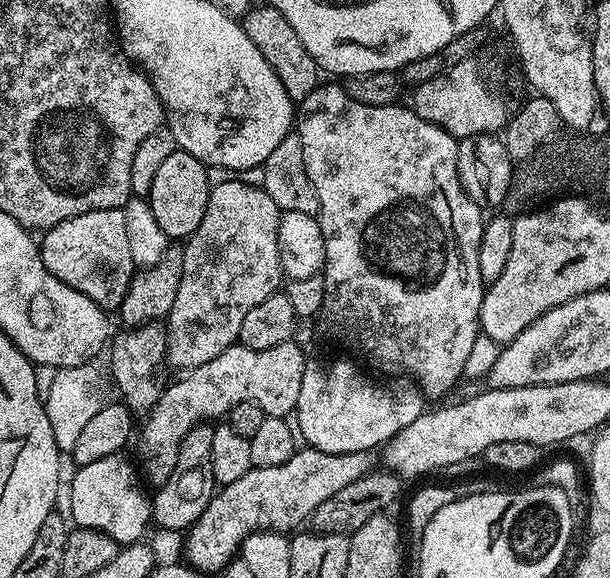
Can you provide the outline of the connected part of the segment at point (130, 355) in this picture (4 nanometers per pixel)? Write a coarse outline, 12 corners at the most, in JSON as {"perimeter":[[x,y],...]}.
{"perimeter":[[163,323],[117,331],[110,380],[133,417],[151,412],[166,387]]}

